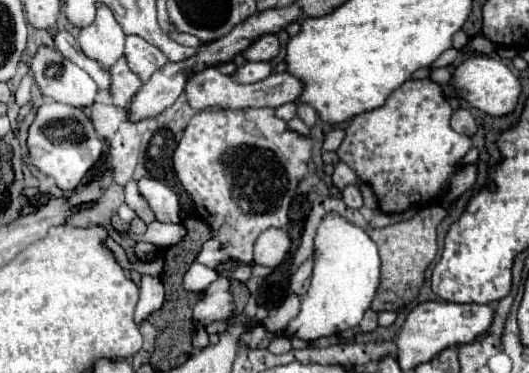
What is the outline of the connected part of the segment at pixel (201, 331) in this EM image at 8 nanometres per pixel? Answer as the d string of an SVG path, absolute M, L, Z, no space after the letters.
M196 327L192 338L192 344L194 344L194 348L198 348L198 350L202 350L202 348L206 348L206 346L210 344L209 335L205 327Z

